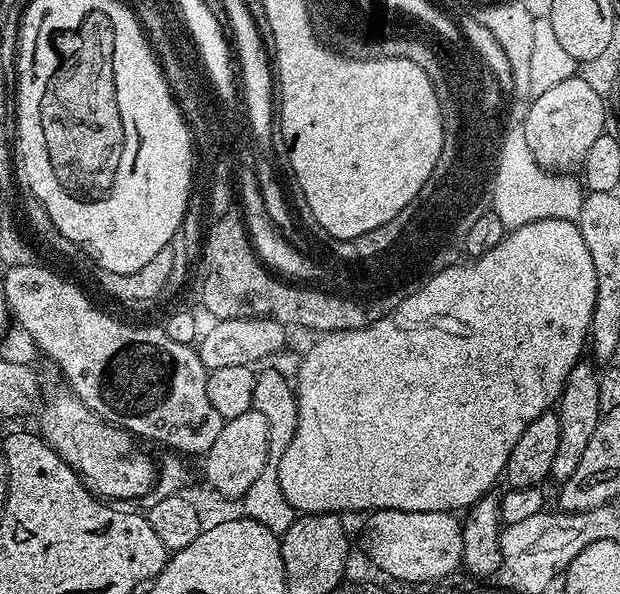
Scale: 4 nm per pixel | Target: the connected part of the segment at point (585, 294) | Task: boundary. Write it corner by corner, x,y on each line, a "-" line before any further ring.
542,218
536,222
530,222
524,226
516,226
510,232
504,233
503,238
496,246
487,250
479,258
472,258
464,261
464,266
454,264
446,266
443,269
436,269
430,275
421,287
415,290
410,296
401,300
397,304
397,308
393,308
384,318
377,320
371,326
366,326
360,330
332,330
324,333
311,346
311,351
303,358
303,363
299,366
299,383
294,383
295,400
297,402
297,428
293,440
289,444
289,448
285,448
285,452
279,461
279,483
281,484
281,492
285,492
285,500
289,500
289,504
300,515
305,514
337,514
342,515
343,510
365,510
364,512
372,512
385,509
404,510
405,512
463,512
470,508
479,498
484,497
488,493
487,490
495,481
504,477
507,461
509,460
509,452
513,452
513,444
517,444
517,440
521,440
521,432
525,432
525,428
533,420
537,420
537,416
548,413
558,403
559,396
563,392
563,386
567,383
569,372
574,368
576,362
580,361
582,352
585,350
585,343
589,338
591,328
591,317
593,316
593,308
595,307
595,289
597,288
597,276
593,272
593,256
589,256
589,248
585,248
585,240
581,236
578,225
569,220
561,220
560,218

